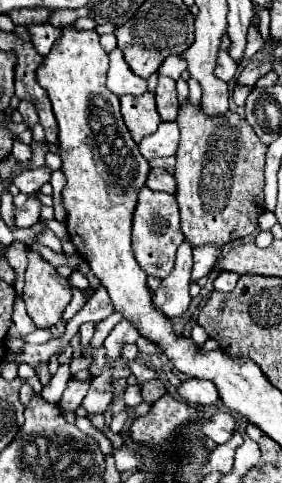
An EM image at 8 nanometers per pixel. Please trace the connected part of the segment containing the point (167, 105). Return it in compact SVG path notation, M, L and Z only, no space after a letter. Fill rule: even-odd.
M159 75L159 85L155 89L157 111L163 121L175 121L177 117L177 89L171 77Z

